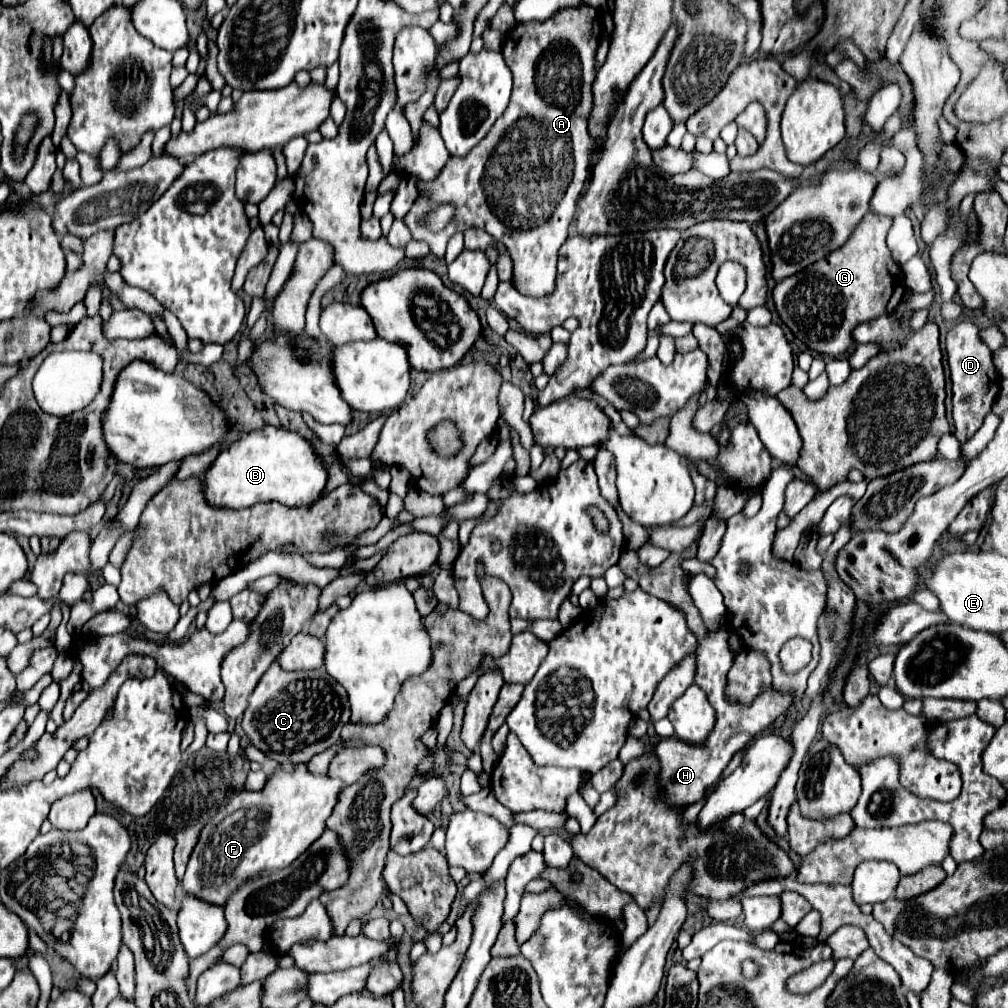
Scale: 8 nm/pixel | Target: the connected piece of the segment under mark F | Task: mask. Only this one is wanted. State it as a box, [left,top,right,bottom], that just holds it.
[182,764,342,904]

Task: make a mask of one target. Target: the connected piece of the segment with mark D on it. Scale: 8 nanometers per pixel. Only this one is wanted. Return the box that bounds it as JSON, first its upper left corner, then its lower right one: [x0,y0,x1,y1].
[946,322,1000,444]

